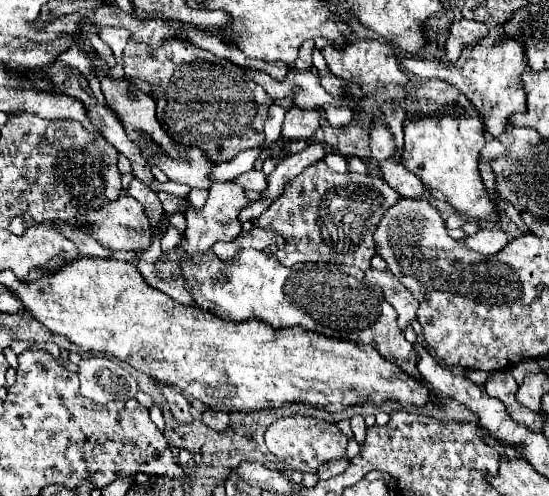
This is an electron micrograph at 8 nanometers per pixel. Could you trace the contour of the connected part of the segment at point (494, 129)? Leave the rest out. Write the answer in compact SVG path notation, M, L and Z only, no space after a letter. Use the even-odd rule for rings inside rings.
M508 38L494 42L490 46L482 46L476 42L470 50L470 46L462 48L462 54L458 62L448 60L426 60L426 58L406 58L404 68L412 74L418 74L422 78L442 78L456 86L462 94L468 96L468 100L476 106L476 110L484 118L484 130L492 136L500 136L508 124L508 116L512 114L524 114L526 112L526 90L522 86L522 72L526 70L526 48L522 42Z

